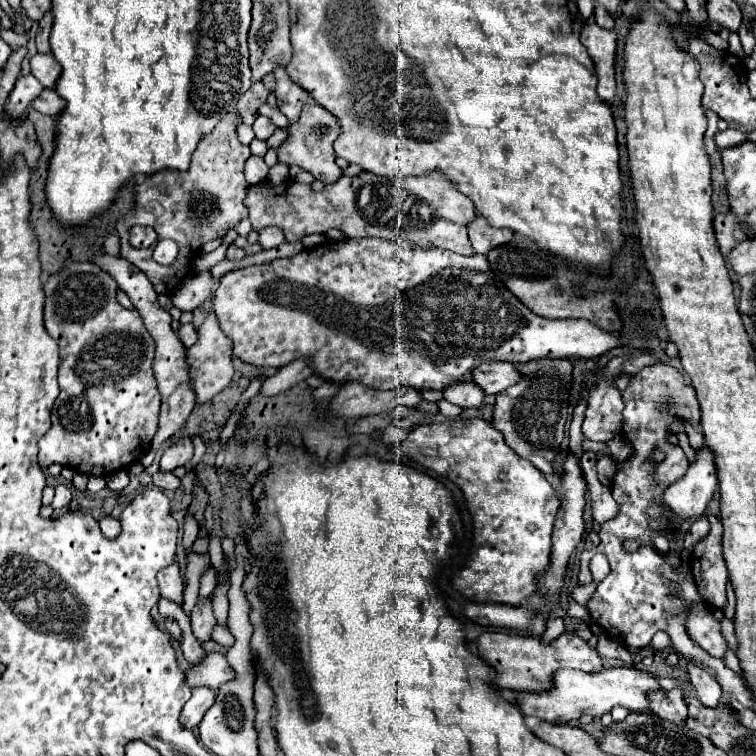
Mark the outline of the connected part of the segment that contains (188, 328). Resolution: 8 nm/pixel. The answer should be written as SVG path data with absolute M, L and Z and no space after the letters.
M187 323L187 325L181 325L181 329L179 329L179 339L181 339L181 343L189 349L191 345L195 345L195 341L197 341L197 331L193 329L193 325L191 323Z

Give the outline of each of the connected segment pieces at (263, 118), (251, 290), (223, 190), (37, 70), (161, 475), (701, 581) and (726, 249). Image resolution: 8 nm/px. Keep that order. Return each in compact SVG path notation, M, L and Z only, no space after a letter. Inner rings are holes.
M259 113L257 119L255 119L255 123L253 123L253 131L255 131L255 137L257 139L263 139L265 141L265 139L269 139L273 135L275 125L273 125L273 121L267 115Z
M365 237L365 239L345 239L345 241L327 241L315 249L305 249L289 259L275 259L273 263L265 265L253 265L237 271L229 271L219 279L219 287L215 291L213 299L215 315L219 321L221 331L233 341L233 355L239 359L253 363L257 367L283 367L291 363L293 359L301 355L311 357L311 367L317 375L331 379L331 381L361 381L375 389L395 389L399 385L407 387L419 387L419 389L443 389L453 383L461 381L473 381L473 369L487 361L513 361L513 363L527 363L533 359L573 359L573 357L585 357L595 359L603 355L605 351L619 345L617 337L611 333L603 333L599 327L587 323L587 321L551 321L545 317L539 317L531 313L511 291L493 275L493 271L487 265L485 255L457 255L453 251L445 251L439 247L419 247L407 241L389 241L389 239L377 239L377 237Z
M229 113L219 127L209 133L193 153L191 167L187 171L163 169L147 177L141 185L135 185L135 209L117 223L121 237L121 257L141 269L153 283L157 293L173 295L183 279L187 277L195 253L203 243L221 239L229 229L233 229L241 219L247 217L247 207L243 205L249 183L243 175L243 165L251 157L249 145L237 139L237 113ZM135 225L147 225L157 231L157 239L173 239L179 245L179 255L173 265L159 265L153 261L153 245L147 249L135 249L129 243L129 231Z
M37 53L31 57L31 73L43 83L47 89L55 89L55 79L59 77L59 63L55 63L55 57L51 53Z
M157 471L153 475L153 485L159 487L159 489L177 489L179 487L179 479L173 475L173 473L167 473L167 471Z
M713 515L709 517L709 523L711 523L709 535L691 553L691 573L695 577L703 601L715 609L723 609L727 605L725 587L729 581L729 573L721 553L723 525Z
M731 213L715 215L713 227L715 227L715 237L717 237L717 243L719 243L719 249L723 255L731 253L735 243L739 243L751 235L751 231L743 231L743 227L739 227L739 221Z

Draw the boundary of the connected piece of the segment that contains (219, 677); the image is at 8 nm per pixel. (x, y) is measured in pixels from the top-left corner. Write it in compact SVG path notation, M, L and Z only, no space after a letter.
M207 653L199 663L191 665L185 673L187 687L209 687L219 689L223 683L233 679L235 671L229 669L229 663L223 653Z

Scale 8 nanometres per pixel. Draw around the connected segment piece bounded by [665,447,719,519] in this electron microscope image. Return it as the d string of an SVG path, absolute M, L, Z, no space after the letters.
M703 447L703 451L697 453L697 459L689 467L687 475L679 479L679 483L667 487L665 503L683 519L699 517L707 509L717 489L719 485L713 465L713 453L709 451L709 447Z

